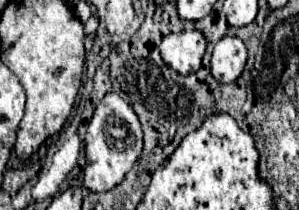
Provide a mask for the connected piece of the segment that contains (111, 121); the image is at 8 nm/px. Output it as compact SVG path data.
M110 92L96 106L94 118L88 124L86 132L86 170L84 170L84 186L92 192L108 192L118 186L124 176L138 162L144 148L144 134L136 112L124 102L116 92Z

